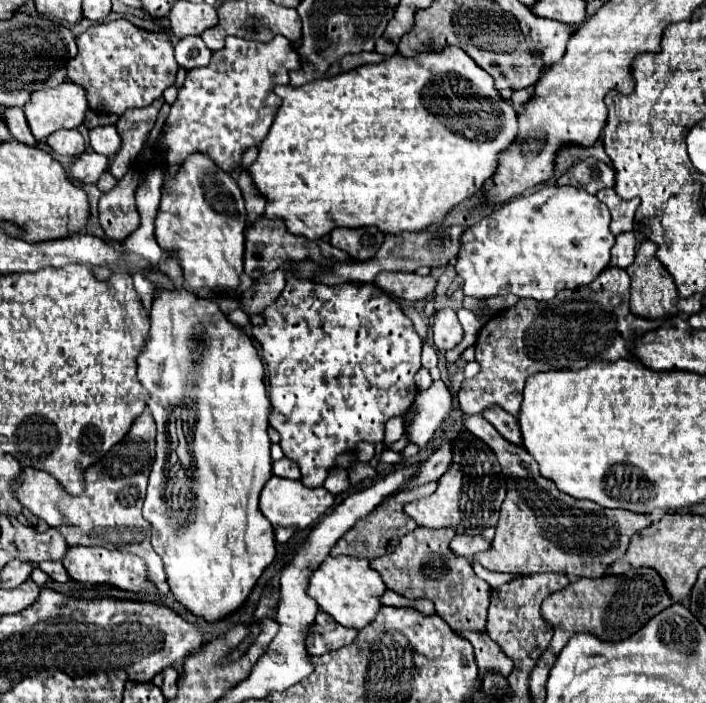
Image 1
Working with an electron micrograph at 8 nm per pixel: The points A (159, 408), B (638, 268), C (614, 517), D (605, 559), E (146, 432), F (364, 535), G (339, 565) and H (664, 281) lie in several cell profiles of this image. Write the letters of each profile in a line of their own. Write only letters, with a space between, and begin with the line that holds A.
A
B H
C D
E
F
G

